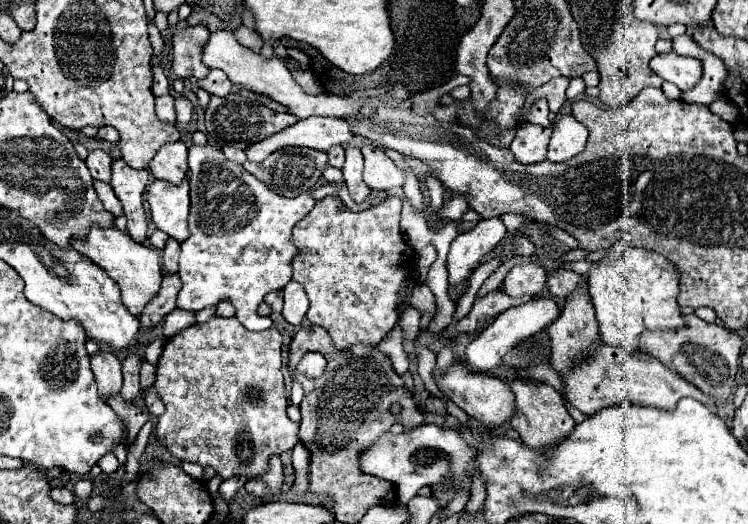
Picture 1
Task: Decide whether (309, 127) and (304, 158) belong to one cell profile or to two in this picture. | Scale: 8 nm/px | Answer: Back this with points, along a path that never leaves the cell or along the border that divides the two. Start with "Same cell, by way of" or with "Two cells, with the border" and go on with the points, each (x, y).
Two cells, with the border (248, 160), (260, 163), (266, 160), (270, 154), (287, 147), (327, 151)

